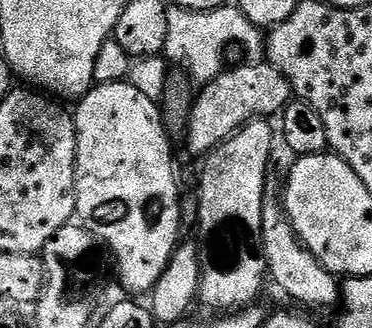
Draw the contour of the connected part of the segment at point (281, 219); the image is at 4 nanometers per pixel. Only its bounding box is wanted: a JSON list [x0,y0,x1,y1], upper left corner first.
[263,181,341,307]

